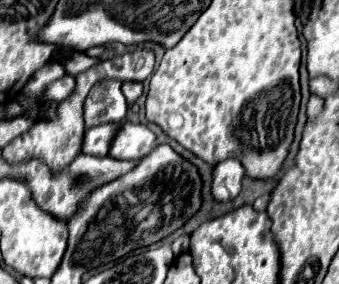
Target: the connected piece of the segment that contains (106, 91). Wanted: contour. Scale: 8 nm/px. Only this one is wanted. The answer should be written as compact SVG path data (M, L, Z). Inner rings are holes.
M108 79L92 87L92 93L86 97L84 103L84 119L88 127L122 121L126 117L128 103L122 95L120 85L122 83L116 79Z

